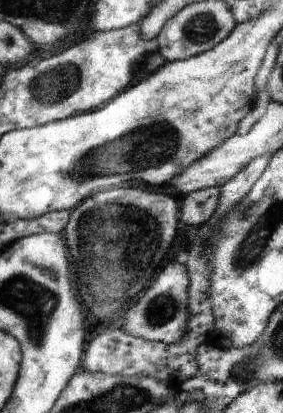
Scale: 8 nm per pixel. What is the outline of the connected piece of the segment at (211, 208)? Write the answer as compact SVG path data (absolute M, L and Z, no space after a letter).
M218 186L190 193L182 203L182 221L192 227L204 226L217 211L220 199L221 188Z

